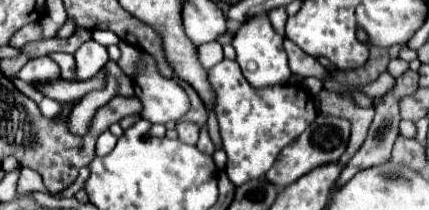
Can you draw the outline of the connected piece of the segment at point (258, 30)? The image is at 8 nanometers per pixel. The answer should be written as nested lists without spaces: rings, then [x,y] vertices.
[[[257,16],[253,20],[247,20],[233,38],[233,48],[237,50],[237,62],[243,70],[243,76],[247,78],[247,82],[255,88],[267,88],[267,86],[275,86],[275,84],[285,84],[291,76],[289,70],[289,62],[287,62],[287,54],[283,50],[283,38],[273,30],[271,22],[267,16]]]

